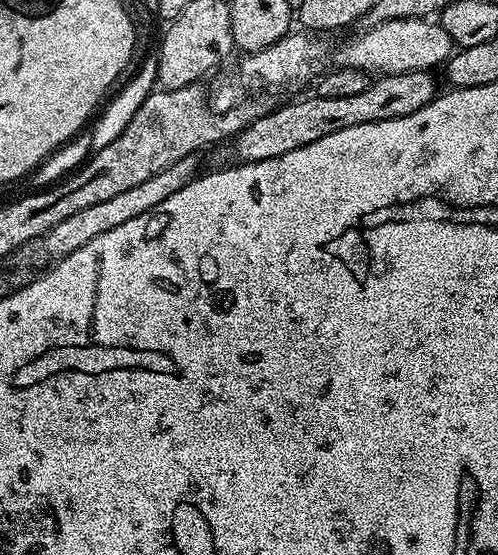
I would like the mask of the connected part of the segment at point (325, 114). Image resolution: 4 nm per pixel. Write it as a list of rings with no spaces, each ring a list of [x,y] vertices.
[[[424,69],[410,73],[386,73],[370,80],[367,91],[359,95],[350,95],[344,99],[323,99],[310,95],[298,101],[289,101],[278,109],[277,106],[270,108],[269,112],[255,119],[255,123],[232,138],[231,146],[237,156],[234,158],[241,163],[271,159],[287,155],[287,151],[295,151],[295,147],[307,147],[307,143],[315,143],[315,139],[323,139],[323,135],[343,131],[343,127],[359,127],[359,123],[379,123],[383,119],[411,115],[419,111],[419,107],[427,107],[427,103],[438,96],[439,88],[433,75]]]

